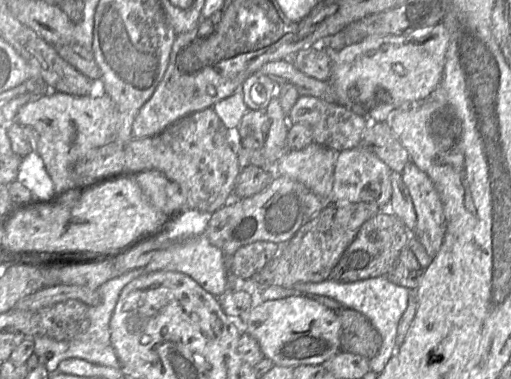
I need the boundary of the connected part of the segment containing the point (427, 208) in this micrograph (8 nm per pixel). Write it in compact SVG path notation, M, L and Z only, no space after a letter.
M409 161L401 172L404 184L411 196L417 223L411 235L434 258L444 239L446 221L443 205L429 176Z

